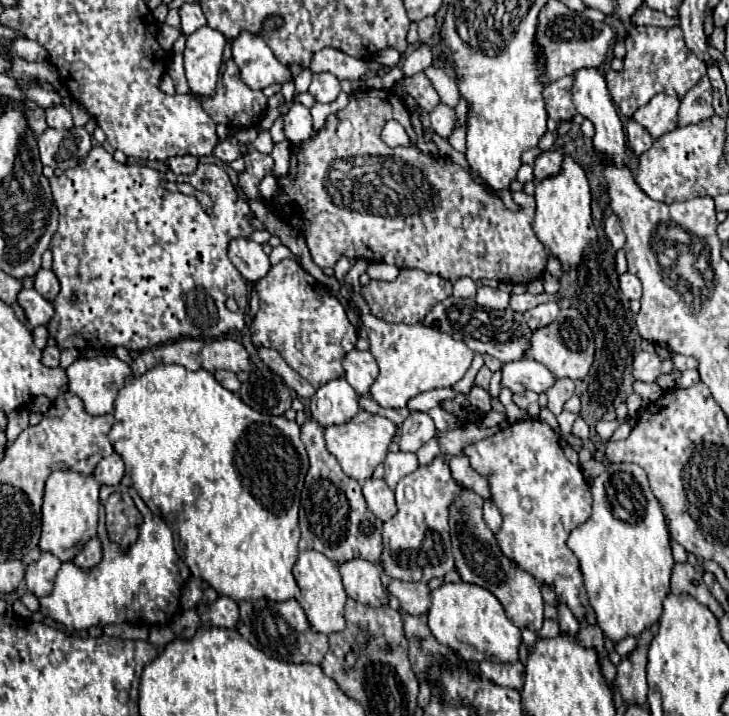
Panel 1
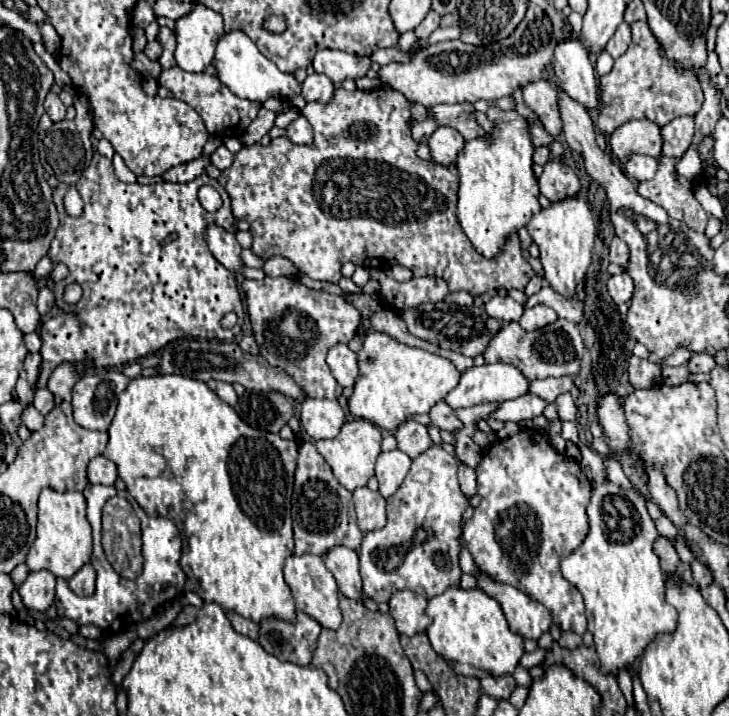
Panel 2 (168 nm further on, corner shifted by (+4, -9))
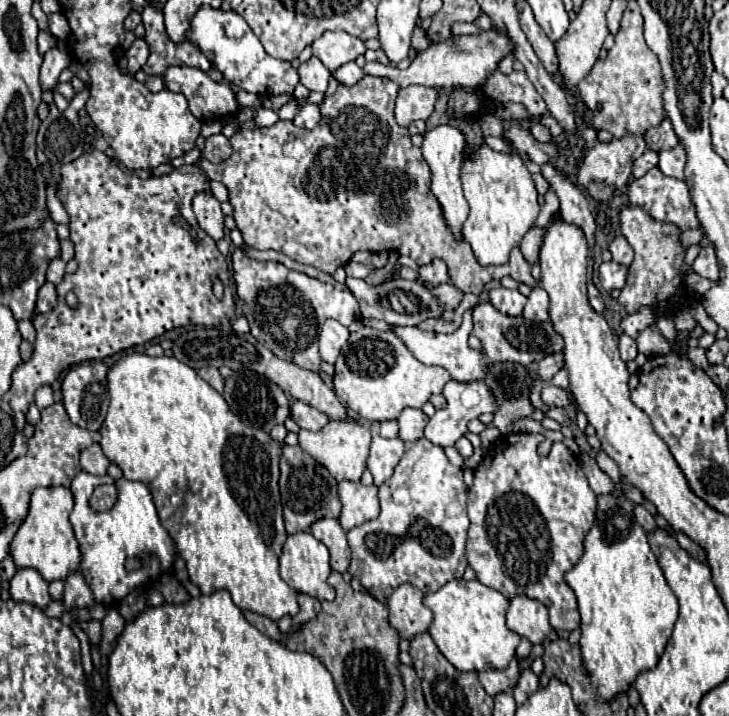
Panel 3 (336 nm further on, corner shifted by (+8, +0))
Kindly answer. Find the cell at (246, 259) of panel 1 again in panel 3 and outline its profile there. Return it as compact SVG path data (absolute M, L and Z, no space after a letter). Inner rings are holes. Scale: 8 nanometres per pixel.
M196 193L194 197L194 203L192 203L192 209L198 217L198 223L200 227L214 239L222 239L224 237L224 215L222 215L222 209L220 209L220 203L218 199L212 195L212 193Z

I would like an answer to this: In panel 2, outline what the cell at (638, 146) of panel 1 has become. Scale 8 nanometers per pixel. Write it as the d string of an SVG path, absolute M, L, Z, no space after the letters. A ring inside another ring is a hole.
M630 154L628 160L622 164L624 172L632 178L636 178L638 182L642 180L648 180L656 174L656 168L658 168L658 162L656 158L652 156L642 156L642 154Z

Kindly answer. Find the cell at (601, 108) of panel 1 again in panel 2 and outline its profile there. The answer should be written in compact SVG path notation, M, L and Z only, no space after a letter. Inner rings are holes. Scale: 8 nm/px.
M568 40L556 46L554 74L560 88L576 102L580 102L588 112L596 112L600 106L596 74L588 56L588 50L580 40Z

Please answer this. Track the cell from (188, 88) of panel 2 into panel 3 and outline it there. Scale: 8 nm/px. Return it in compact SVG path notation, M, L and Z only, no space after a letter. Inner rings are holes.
M170 67L164 75L164 85L170 91L182 93L188 99L190 111L194 117L198 117L200 121L216 121L222 119L226 115L234 115L238 111L238 101L234 91L224 85L224 83L216 83L212 81L202 69L192 69L192 67Z

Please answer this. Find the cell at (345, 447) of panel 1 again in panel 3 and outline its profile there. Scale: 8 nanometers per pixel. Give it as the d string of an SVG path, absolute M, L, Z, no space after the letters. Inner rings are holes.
M330 421L326 427L320 431L300 431L298 433L300 447L314 457L320 465L324 465L330 475L336 481L360 481L364 469L366 469L366 459L368 459L368 449L370 449L370 429L362 421Z

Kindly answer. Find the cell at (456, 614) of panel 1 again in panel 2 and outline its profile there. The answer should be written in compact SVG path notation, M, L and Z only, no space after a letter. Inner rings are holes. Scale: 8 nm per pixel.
M448 588L444 594L428 602L426 614L434 620L426 630L432 648L444 660L452 662L458 674L476 678L482 678L484 674L512 674L524 654L522 638L510 632L500 604L478 588Z

